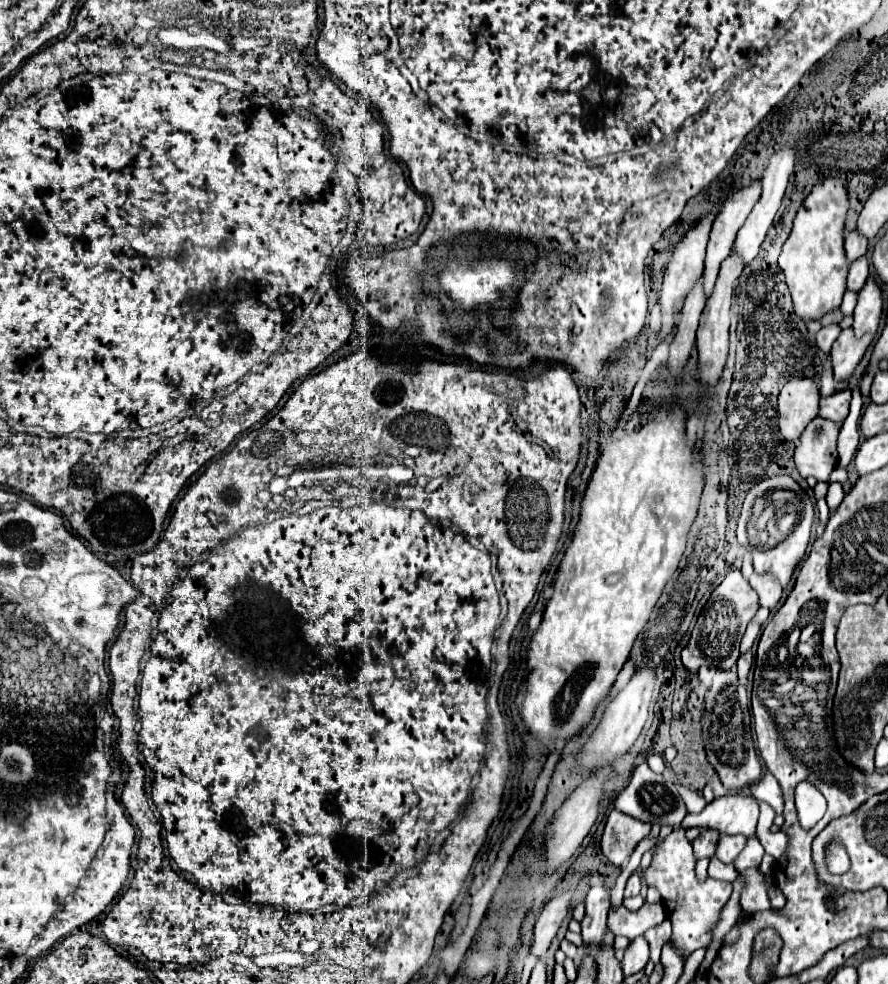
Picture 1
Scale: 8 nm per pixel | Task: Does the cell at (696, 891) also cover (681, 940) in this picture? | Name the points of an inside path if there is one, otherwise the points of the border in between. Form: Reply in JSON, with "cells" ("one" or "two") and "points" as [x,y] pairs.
{"cells":"one","points":[[690,902]]}

